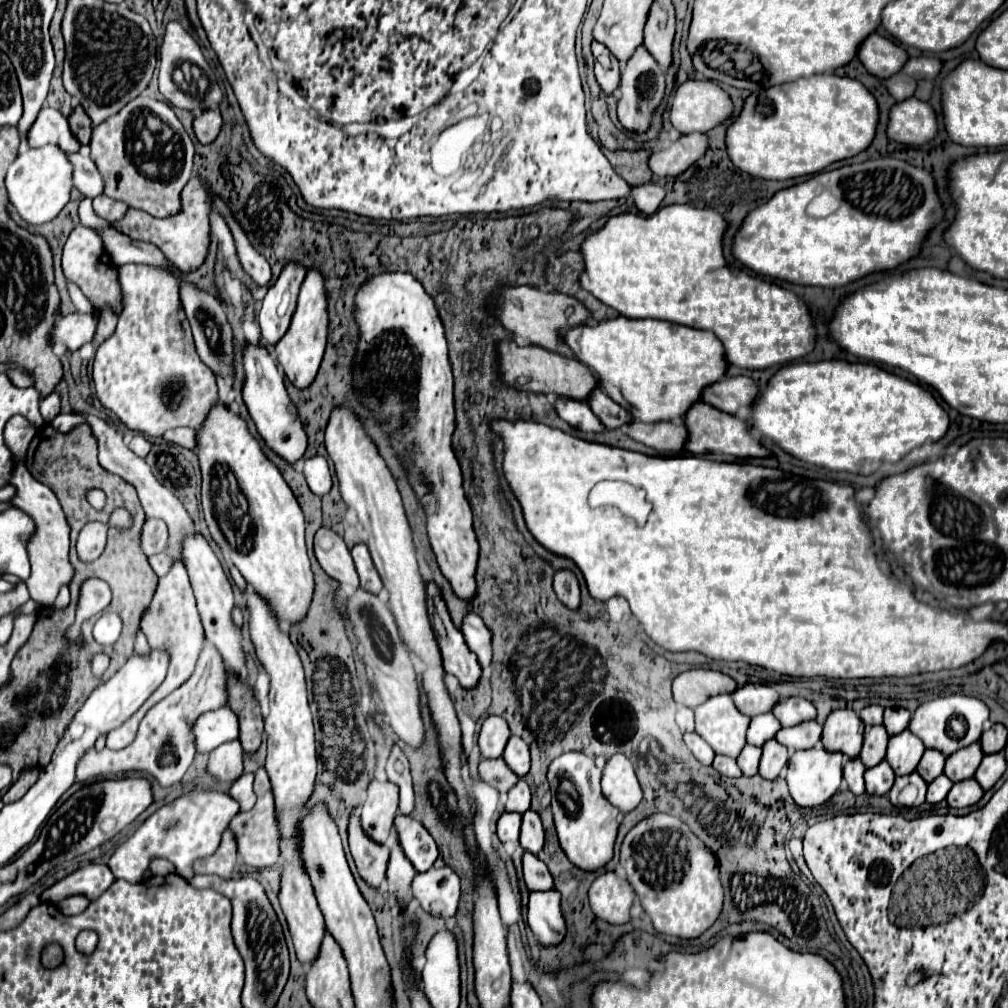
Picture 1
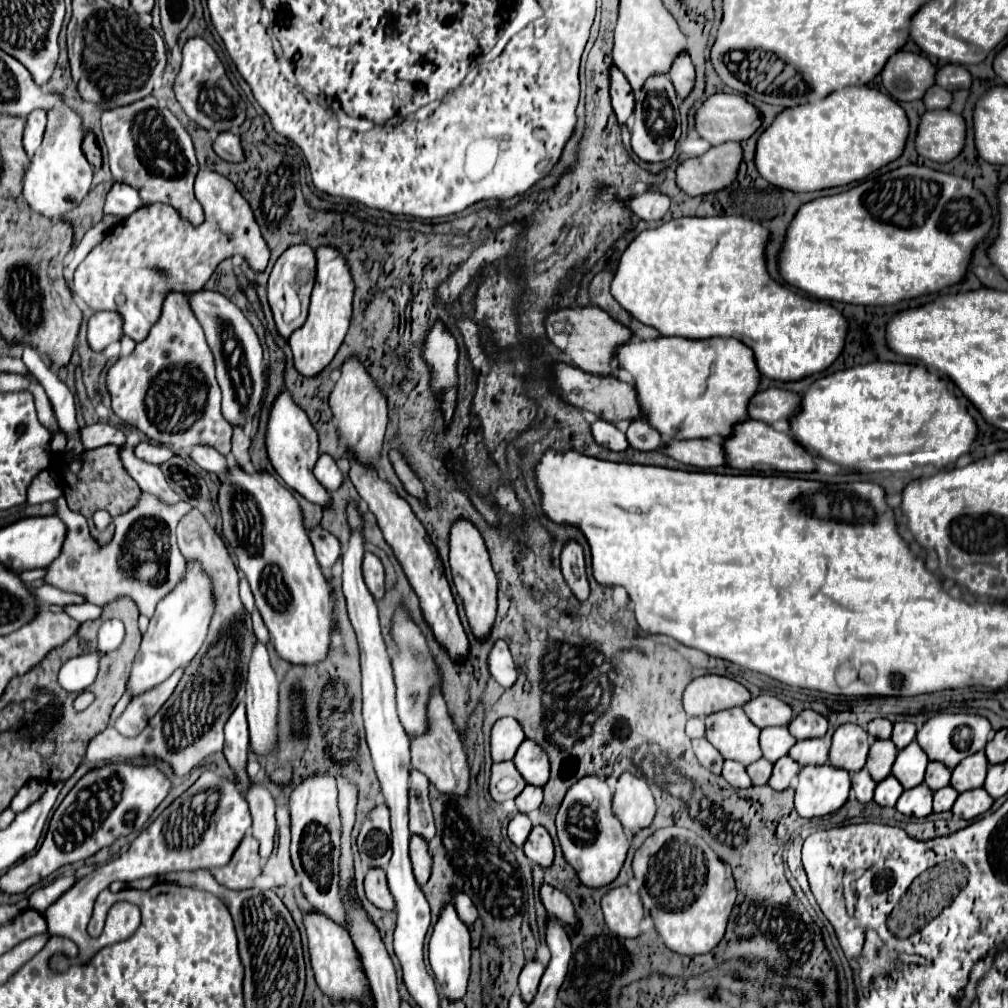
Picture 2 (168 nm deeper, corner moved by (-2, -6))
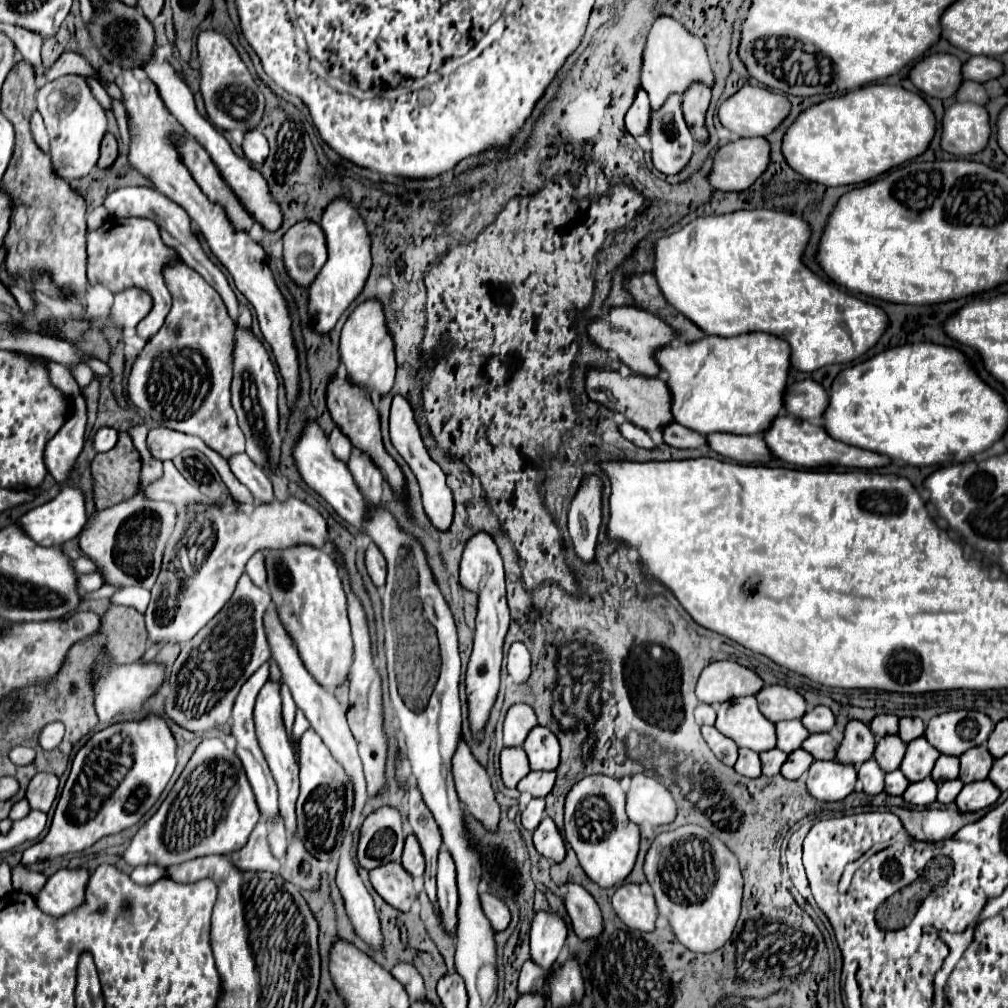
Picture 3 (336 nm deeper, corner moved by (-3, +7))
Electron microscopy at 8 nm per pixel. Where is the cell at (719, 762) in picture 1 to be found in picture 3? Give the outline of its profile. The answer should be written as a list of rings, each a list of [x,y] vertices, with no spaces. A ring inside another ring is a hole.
[[[740,748],[740,756],[738,762],[734,766],[734,770],[742,776],[748,778],[758,778],[762,774],[762,764],[760,764],[760,754],[748,748]]]

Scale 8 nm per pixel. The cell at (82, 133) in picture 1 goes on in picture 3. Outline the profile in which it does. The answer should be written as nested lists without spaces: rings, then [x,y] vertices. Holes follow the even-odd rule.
[[[108,132],[102,140],[102,146],[100,146],[100,158],[98,158],[98,168],[110,168],[114,164],[118,156],[118,142],[116,138]]]

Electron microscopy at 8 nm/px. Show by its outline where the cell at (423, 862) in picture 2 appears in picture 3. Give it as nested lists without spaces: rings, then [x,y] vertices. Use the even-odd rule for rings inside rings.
[[[412,834],[406,838],[406,846],[404,846],[404,854],[402,854],[402,866],[414,878],[420,878],[424,874],[424,856],[422,856],[422,850],[418,846],[416,836],[412,836]]]

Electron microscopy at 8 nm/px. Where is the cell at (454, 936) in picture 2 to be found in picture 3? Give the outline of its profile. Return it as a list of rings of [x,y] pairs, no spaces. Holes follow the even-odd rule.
[[[440,850],[438,854],[438,904],[444,920],[444,930],[452,932],[458,922],[458,890],[454,860],[448,850]]]

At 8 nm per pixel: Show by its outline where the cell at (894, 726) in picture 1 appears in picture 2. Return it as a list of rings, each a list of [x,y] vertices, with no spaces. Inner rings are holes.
[[[897,721],[893,725],[891,741],[897,745],[897,749],[903,749],[903,747],[907,747],[915,739],[915,733],[917,733],[917,727],[913,723],[909,723],[909,721]]]

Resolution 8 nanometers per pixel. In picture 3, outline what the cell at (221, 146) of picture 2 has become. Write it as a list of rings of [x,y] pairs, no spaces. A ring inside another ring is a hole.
[[[250,130],[244,136],[244,154],[250,162],[254,164],[262,164],[268,158],[268,140],[264,134],[260,134],[260,130]]]

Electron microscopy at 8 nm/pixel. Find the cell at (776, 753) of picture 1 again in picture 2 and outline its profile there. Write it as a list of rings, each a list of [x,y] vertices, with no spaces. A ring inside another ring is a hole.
[[[781,757],[777,759],[777,763],[773,765],[773,775],[769,777],[769,787],[783,791],[791,785],[791,779],[797,775],[799,765],[791,759],[791,757]]]

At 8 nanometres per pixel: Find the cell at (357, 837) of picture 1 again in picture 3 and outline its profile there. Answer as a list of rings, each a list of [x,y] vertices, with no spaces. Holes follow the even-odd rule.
[[[390,862],[386,866],[370,870],[370,882],[374,890],[396,910],[408,912],[418,898],[412,876],[398,862]]]

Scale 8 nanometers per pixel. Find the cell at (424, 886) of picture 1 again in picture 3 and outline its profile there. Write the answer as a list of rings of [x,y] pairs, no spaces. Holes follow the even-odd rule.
[[[480,894],[480,900],[482,900],[484,914],[490,918],[490,922],[494,926],[494,932],[506,930],[508,924],[510,924],[510,908],[508,908],[508,904],[502,902],[494,894]]]

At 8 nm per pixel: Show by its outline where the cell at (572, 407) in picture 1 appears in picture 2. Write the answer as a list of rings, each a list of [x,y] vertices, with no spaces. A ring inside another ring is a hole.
[[[597,419],[591,423],[591,435],[599,445],[603,445],[611,451],[625,451],[629,447],[625,433],[621,429],[617,429],[613,423],[603,421],[603,419]]]

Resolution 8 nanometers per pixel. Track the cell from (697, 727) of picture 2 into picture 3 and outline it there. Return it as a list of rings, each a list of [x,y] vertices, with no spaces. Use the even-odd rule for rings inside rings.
[[[698,704],[696,708],[696,722],[702,726],[702,724],[714,724],[716,722],[716,708],[710,706],[710,704]]]

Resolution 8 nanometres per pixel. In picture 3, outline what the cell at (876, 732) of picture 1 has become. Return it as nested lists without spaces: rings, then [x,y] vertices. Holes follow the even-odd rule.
[[[890,734],[890,736],[884,736],[878,740],[874,758],[884,772],[894,772],[900,768],[904,754],[906,754],[906,744],[898,736]]]

